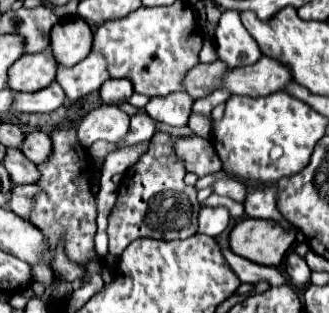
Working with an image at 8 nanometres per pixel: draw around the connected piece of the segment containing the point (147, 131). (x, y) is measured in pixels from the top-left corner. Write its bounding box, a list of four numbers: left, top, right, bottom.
[119,111,155,147]

